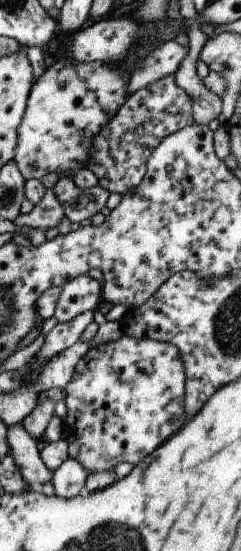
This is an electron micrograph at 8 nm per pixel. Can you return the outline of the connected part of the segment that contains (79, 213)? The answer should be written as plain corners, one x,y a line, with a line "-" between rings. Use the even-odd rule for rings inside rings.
60,177
52,188
56,200
62,205
63,215
70,222
80,224
105,206
108,193
100,185
82,190
71,178

